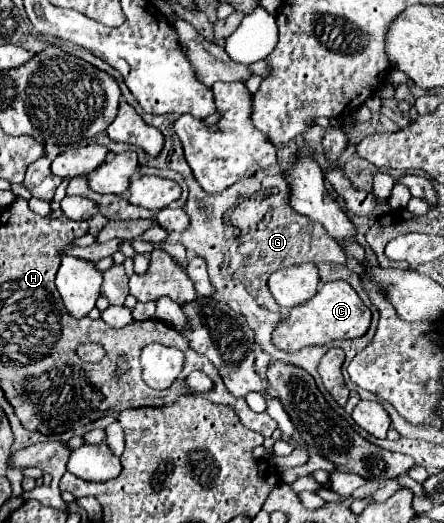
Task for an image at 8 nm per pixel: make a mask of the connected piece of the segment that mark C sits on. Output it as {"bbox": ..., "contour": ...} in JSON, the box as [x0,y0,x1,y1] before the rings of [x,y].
{"bbox":[274,280,370,352],"contour":[[[336,280],[336,282],[326,282],[322,284],[322,288],[316,292],[314,298],[310,298],[308,302],[294,306],[288,314],[288,318],[284,318],[280,322],[280,326],[274,332],[274,344],[282,350],[294,352],[300,350],[304,346],[312,346],[312,344],[328,344],[332,340],[346,340],[346,338],[358,338],[362,336],[368,326],[370,326],[370,310],[368,306],[360,300],[360,296],[354,292],[354,288],[344,282],[344,280]]]}

